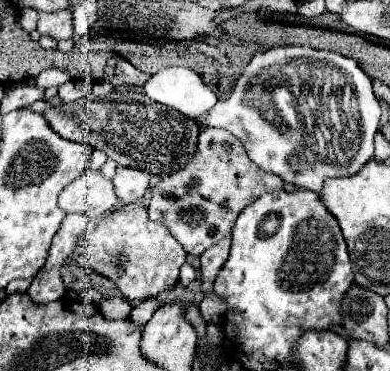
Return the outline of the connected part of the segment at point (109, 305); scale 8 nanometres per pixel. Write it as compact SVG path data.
M111 297L111 299L103 299L99 303L99 311L107 319L127 319L129 311L131 311L131 303L123 297Z

